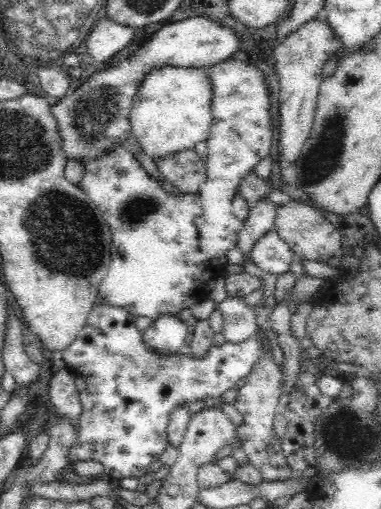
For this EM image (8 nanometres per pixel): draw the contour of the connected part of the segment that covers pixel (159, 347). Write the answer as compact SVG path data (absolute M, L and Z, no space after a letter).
M167 314L152 321L151 326L143 333L144 344L155 349L157 353L179 353L185 346L187 325L175 315Z

